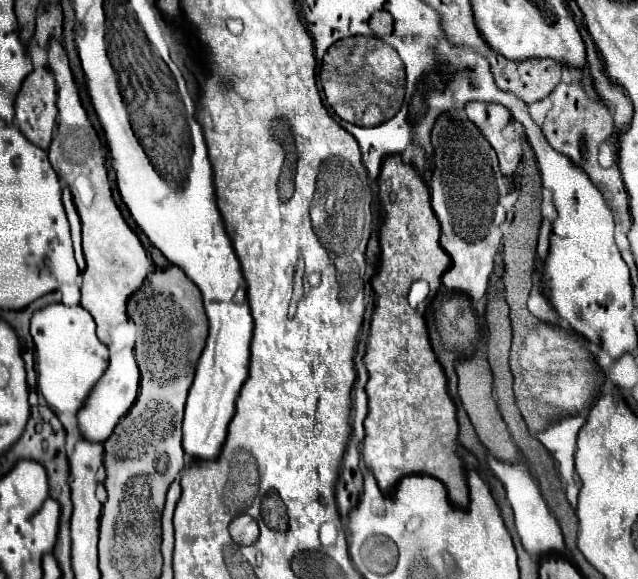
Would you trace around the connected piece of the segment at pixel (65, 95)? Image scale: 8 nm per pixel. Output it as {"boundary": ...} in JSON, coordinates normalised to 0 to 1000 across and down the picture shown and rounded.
{"boundary":[[[78,66],[72,90],[75,90],[75,117],[85,128],[85,138],[91,149],[91,173],[88,173],[91,221],[75,256],[75,269],[78,269],[82,290],[91,297],[91,307],[97,307],[107,318],[119,366],[129,383],[129,428],[132,428],[132,446],[135,446],[135,466],[129,473],[125,525],[144,542],[154,563],[154,584],[163,594],[169,594],[172,560],[201,553],[197,522],[204,508],[223,494],[226,480],[235,470],[238,449],[232,446],[216,408],[204,397],[204,390],[191,377],[191,366],[176,342],[160,249],[125,176],[122,152],[116,145],[107,104],[100,100],[103,86],[97,73],[88,66]]]}

